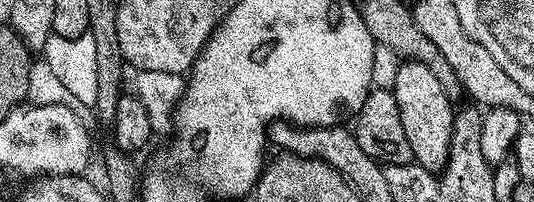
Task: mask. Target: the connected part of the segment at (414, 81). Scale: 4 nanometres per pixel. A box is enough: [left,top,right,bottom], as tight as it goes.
[393,60,455,174]

